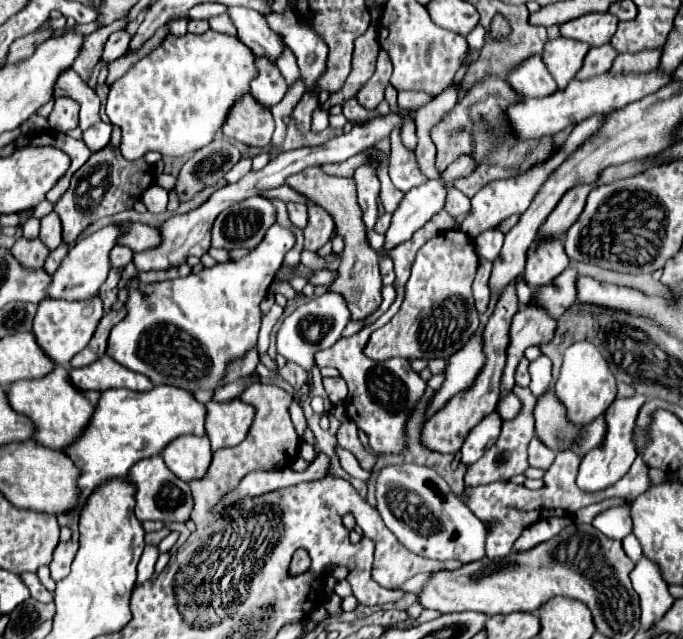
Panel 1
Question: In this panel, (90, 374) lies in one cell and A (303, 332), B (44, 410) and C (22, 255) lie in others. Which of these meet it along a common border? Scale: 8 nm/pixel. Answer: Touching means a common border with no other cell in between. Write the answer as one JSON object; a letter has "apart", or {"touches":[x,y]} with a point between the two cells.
{"A":"apart","B":{"touches":[75,386]},"C":"apart"}

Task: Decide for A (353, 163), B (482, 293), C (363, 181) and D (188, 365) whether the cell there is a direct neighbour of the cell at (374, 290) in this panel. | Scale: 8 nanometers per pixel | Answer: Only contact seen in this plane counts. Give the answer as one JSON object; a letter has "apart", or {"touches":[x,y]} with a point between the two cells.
{"A":{"touches":[334,175]},"B":"apart","C":{"touches":[358,204]},"D":"apart"}

